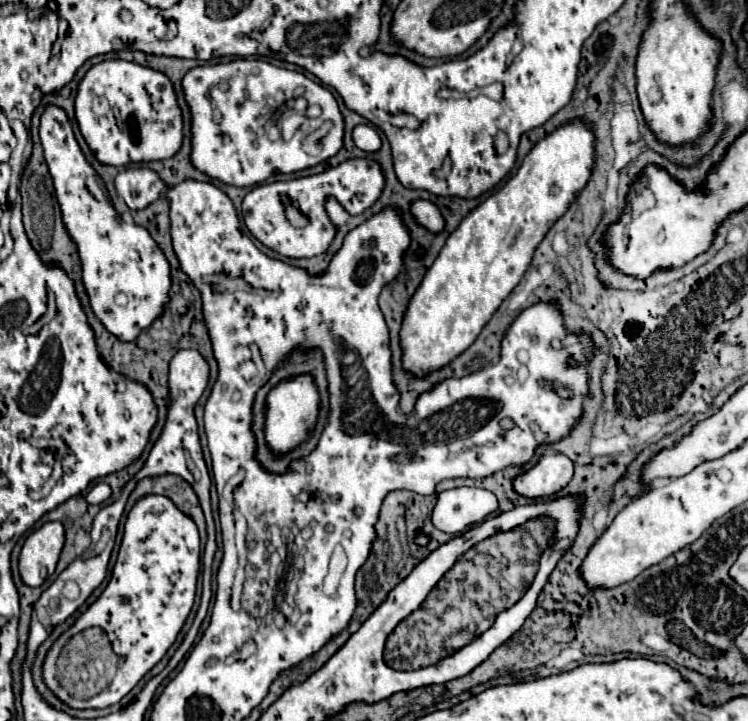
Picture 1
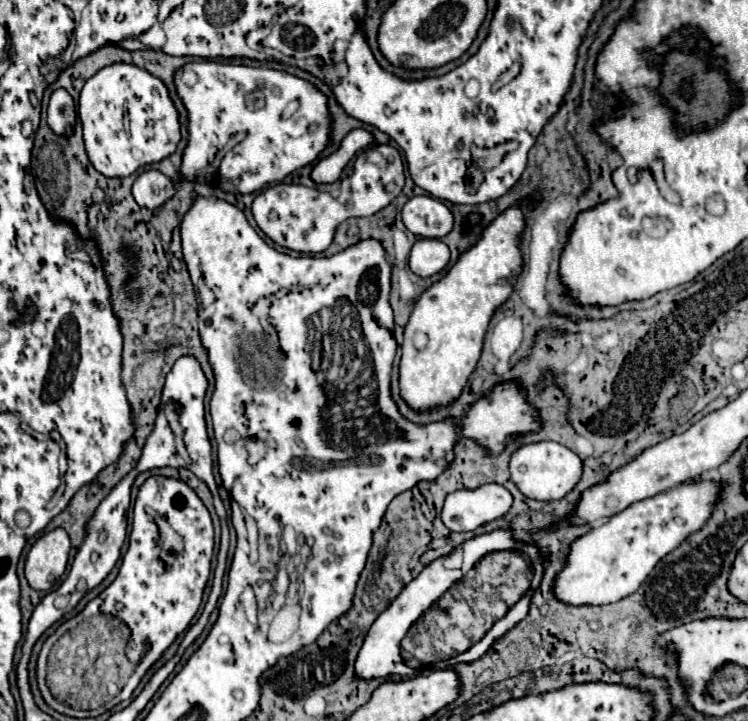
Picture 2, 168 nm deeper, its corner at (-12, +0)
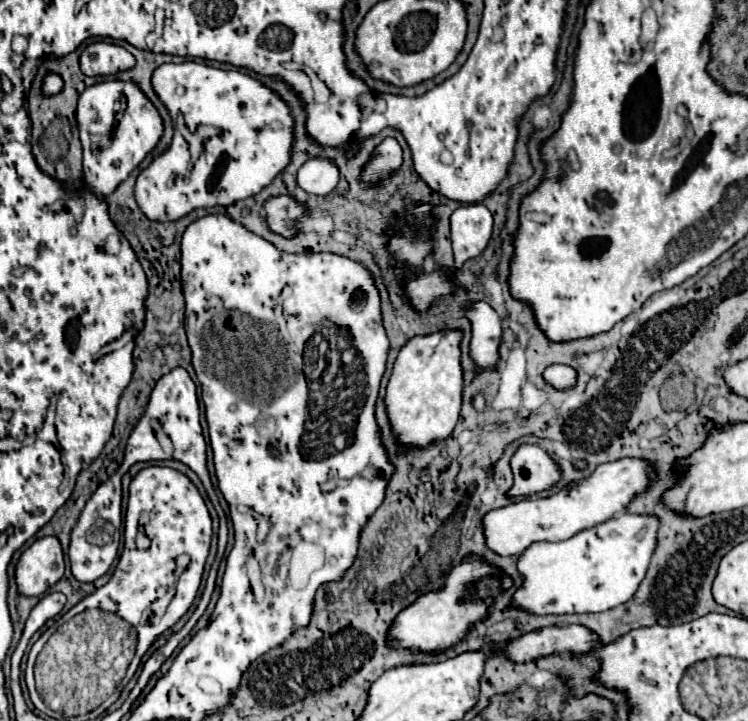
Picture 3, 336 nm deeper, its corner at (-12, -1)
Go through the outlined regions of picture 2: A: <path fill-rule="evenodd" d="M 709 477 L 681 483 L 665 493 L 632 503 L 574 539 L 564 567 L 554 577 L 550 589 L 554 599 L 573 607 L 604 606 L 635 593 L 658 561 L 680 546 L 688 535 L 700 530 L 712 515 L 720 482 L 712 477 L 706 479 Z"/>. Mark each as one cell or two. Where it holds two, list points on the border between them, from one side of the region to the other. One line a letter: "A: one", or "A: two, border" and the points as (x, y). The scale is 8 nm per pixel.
A: one

